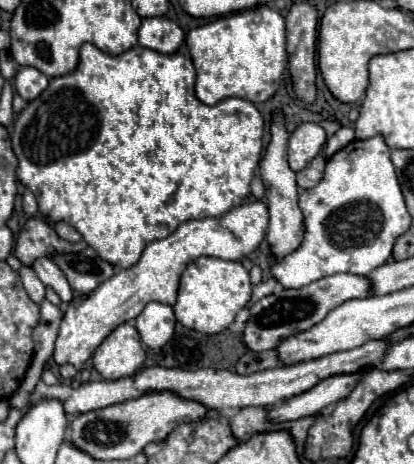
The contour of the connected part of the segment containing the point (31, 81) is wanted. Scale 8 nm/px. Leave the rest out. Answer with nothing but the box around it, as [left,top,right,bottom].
[16,66,48,102]

